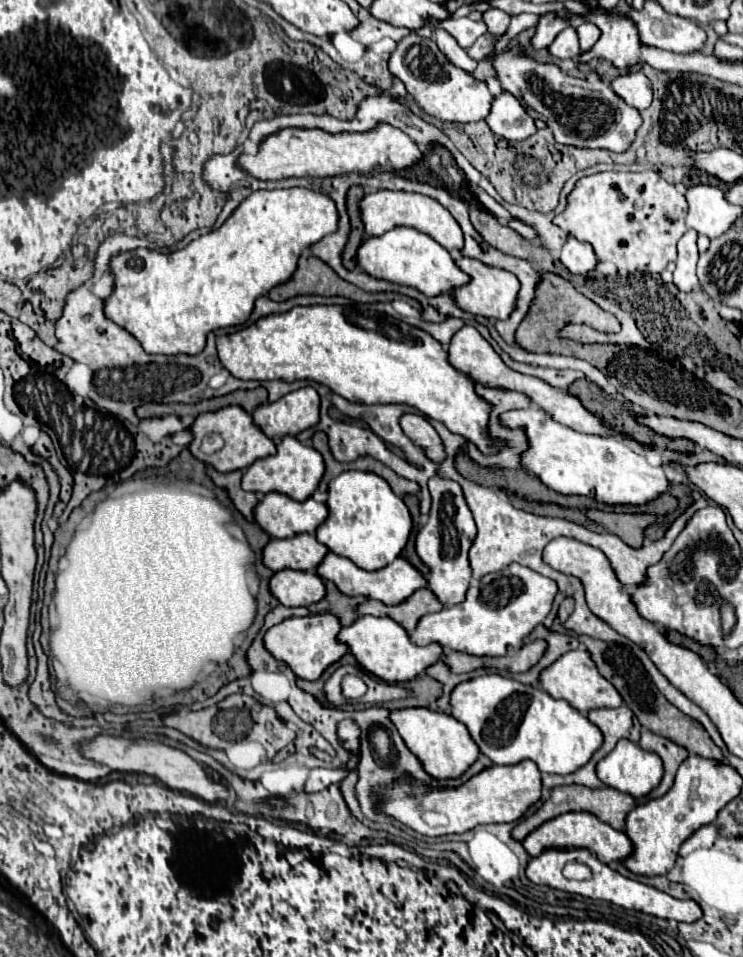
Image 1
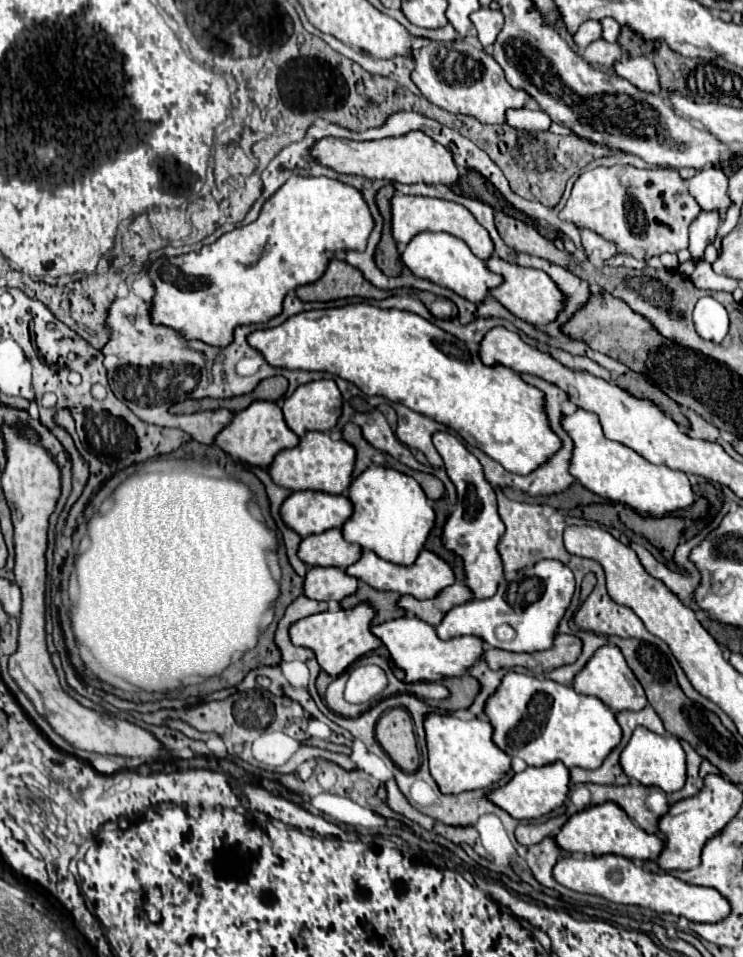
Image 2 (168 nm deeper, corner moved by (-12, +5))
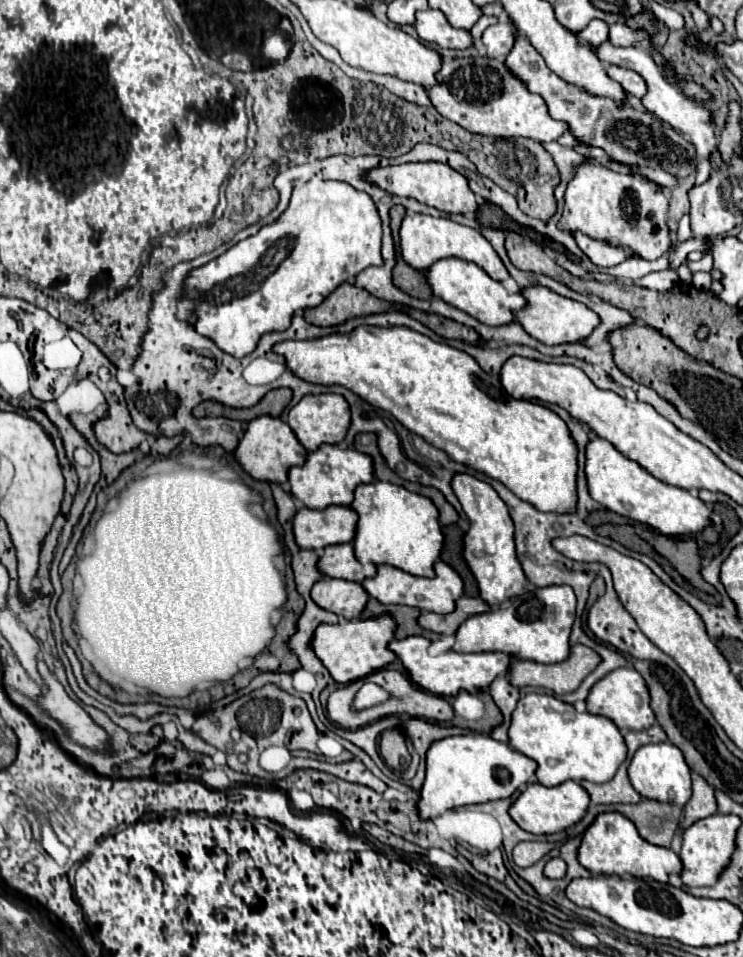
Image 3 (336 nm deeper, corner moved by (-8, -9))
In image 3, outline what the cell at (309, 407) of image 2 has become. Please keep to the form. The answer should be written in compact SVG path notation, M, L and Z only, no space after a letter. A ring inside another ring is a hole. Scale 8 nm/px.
M308 394L288 412L288 426L308 452L316 450L320 444L338 444L344 440L346 430L350 426L348 402L338 394Z

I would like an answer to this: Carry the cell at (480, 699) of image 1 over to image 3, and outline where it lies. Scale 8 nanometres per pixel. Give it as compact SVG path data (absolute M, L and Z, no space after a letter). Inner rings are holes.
M526 694L518 700L508 738L514 750L538 764L536 780L544 786L558 786L566 780L608 782L626 758L624 738L610 718L578 712L572 704L546 694Z

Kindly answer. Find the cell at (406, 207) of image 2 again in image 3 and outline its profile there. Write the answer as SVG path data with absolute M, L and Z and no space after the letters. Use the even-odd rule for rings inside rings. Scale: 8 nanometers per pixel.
M414 214L414 216L404 216L402 226L400 226L400 252L406 264L410 264L416 270L426 270L432 262L448 256L456 256L468 262L478 264L490 278L494 280L504 280L508 278L508 272L490 246L490 242L474 228L462 226L452 222L450 218L434 218L426 214Z

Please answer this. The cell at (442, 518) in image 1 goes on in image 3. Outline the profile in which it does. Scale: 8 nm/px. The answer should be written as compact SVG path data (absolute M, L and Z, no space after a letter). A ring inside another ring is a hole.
M466 472L454 474L450 484L452 484L456 498L462 504L464 514L468 516L468 522L470 522L470 528L462 540L464 542L462 556L476 578L480 598L490 606L490 610L498 610L504 600L518 596L526 590L524 588L526 576L516 560L514 526L512 526L512 520L508 516L508 508L490 484L474 478Z

